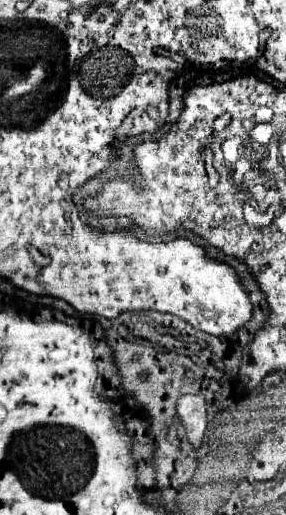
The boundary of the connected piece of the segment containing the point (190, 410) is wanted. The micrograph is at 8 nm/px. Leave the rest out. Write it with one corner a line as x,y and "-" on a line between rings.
185,396
179,398
177,402
177,414
181,418
181,422
187,428
187,436
189,442
197,448
203,440
203,432
207,428
207,410
205,410
205,400
203,396

